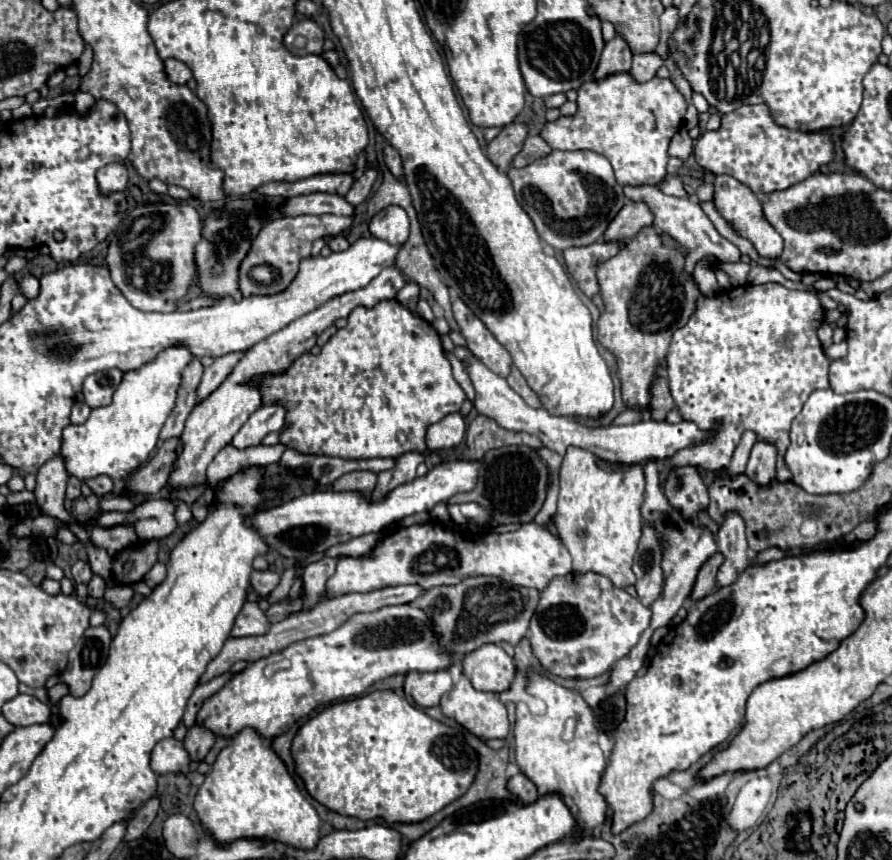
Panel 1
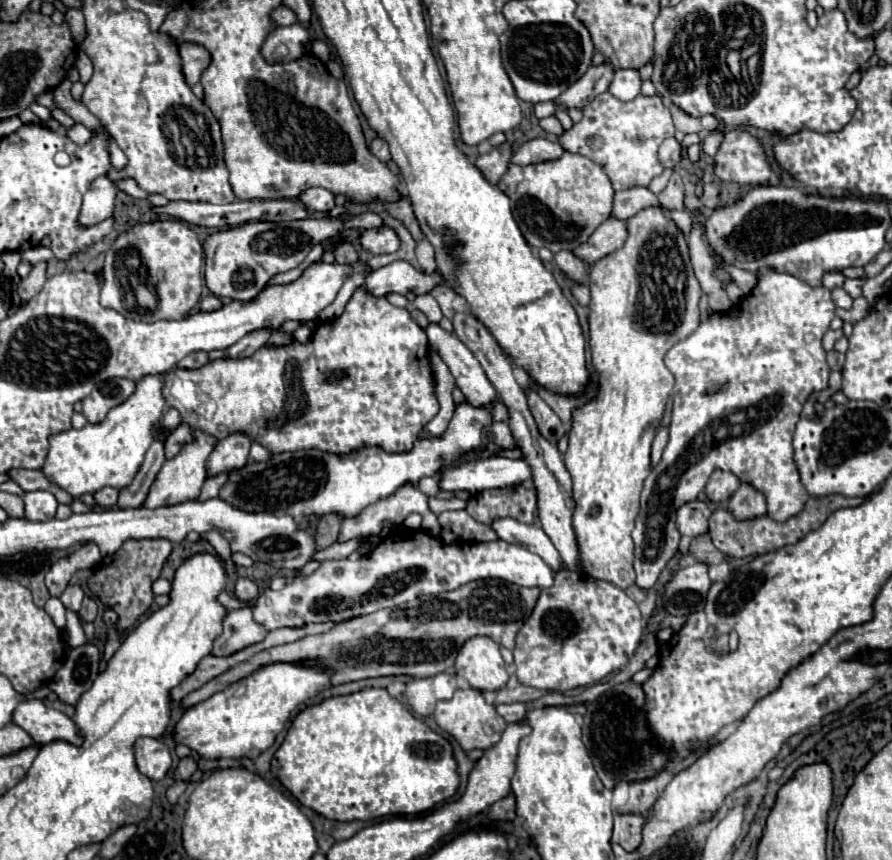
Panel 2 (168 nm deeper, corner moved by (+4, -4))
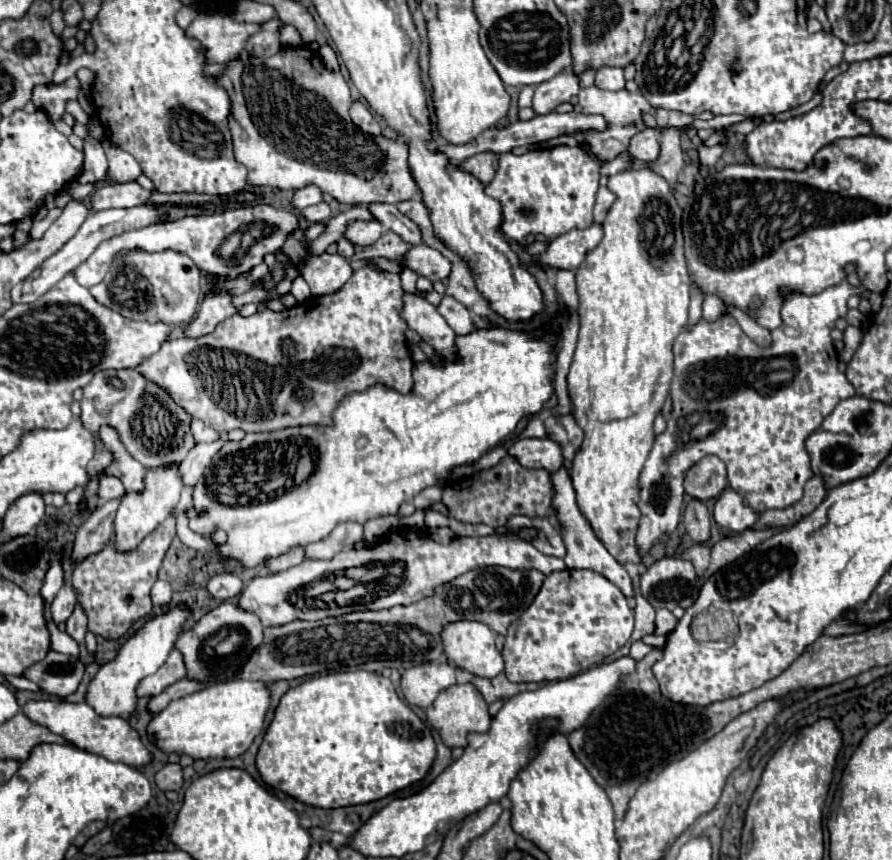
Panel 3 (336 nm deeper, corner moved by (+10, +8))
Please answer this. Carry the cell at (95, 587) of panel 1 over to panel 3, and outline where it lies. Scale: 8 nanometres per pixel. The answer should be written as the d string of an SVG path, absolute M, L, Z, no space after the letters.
M76 604L76 608L74 608L72 616L70 616L70 618L68 618L68 622L66 622L66 632L68 632L68 634L70 634L78 644L82 644L82 642L84 642L86 622L88 622L88 618L86 618L86 612L84 612L82 604Z

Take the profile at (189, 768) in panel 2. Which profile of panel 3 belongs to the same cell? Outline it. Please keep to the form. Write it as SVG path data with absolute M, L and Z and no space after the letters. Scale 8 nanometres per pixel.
M166 764L162 770L156 772L156 786L160 790L180 790L182 786L182 766L180 764Z

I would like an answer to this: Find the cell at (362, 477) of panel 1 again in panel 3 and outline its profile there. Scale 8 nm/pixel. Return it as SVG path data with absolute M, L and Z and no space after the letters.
M294 546L286 554L268 560L268 568L270 568L270 572L280 572L280 570L286 570L290 566L300 564L302 560L304 560L304 546Z

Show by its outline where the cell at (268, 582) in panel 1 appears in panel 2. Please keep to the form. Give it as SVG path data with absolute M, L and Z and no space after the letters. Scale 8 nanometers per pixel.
M238 578L234 582L234 596L242 602L252 602L258 596L258 586L250 578Z

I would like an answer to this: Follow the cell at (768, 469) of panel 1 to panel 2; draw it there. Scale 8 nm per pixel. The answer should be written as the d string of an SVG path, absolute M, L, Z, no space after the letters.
M740 484L726 508L732 512L732 516L736 516L736 520L752 520L766 514L766 500L762 492L754 490L750 484Z

